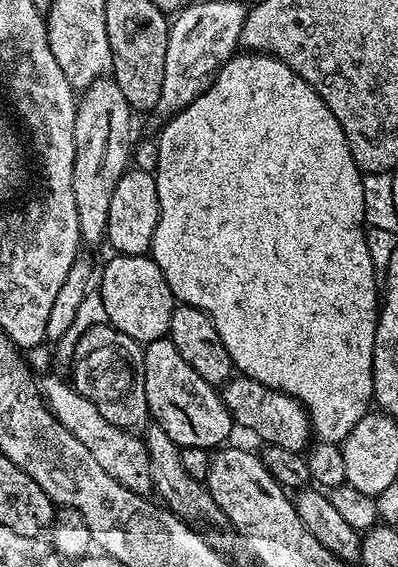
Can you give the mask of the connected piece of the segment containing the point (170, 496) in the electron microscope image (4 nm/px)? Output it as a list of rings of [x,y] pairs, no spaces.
[[[156,426],[149,427],[144,429],[143,439],[149,455],[155,492],[156,495],[162,496],[160,499],[163,501],[164,507],[190,526],[200,526],[202,529],[214,528],[217,532],[226,531],[229,528],[229,519],[225,517],[223,510],[219,510],[215,498],[211,498],[208,487],[202,481],[191,478],[187,474],[187,470],[183,470],[181,445],[175,443],[163,429]]]

